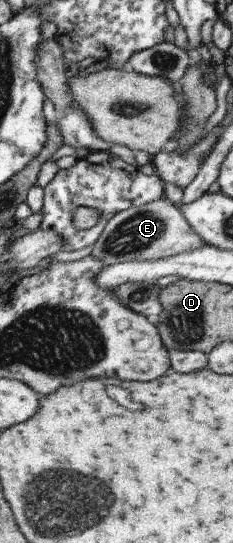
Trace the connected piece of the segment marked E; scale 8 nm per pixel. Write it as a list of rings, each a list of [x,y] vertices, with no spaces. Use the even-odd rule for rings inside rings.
[[[166,198],[146,207],[136,207],[117,214],[94,245],[91,256],[103,265],[117,265],[128,261],[168,259],[183,252],[205,247],[203,237],[189,225],[185,214]]]

